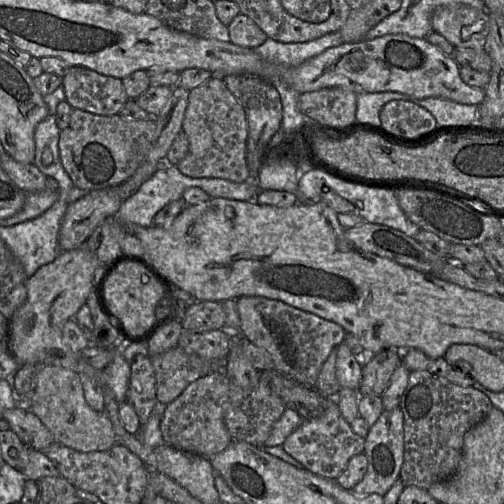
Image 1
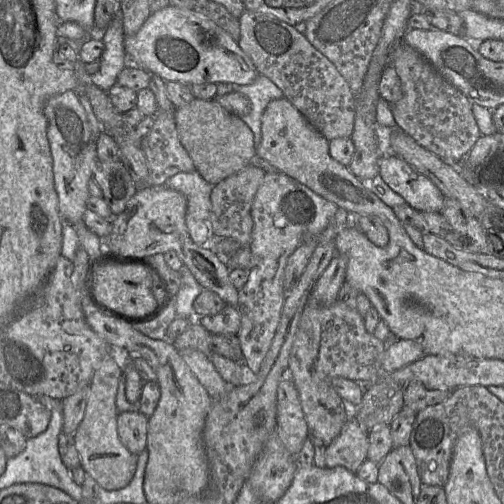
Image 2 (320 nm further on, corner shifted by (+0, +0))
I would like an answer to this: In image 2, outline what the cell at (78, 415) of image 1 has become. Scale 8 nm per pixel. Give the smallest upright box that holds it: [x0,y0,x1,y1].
[73,356,137,491]

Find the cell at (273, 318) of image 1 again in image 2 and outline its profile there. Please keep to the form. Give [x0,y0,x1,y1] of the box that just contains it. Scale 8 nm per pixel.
[325,407,368,473]

